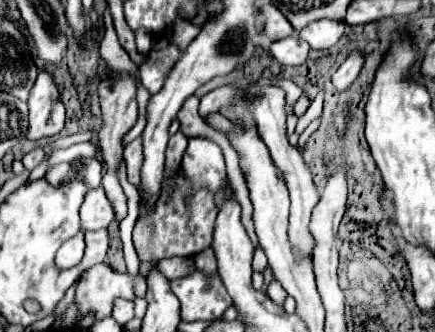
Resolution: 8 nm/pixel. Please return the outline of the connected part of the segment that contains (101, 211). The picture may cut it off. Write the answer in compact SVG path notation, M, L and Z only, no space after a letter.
M94 188L86 194L82 208L80 208L82 228L84 230L98 230L108 228L108 224L114 220L114 208L110 200L104 194L104 188Z

